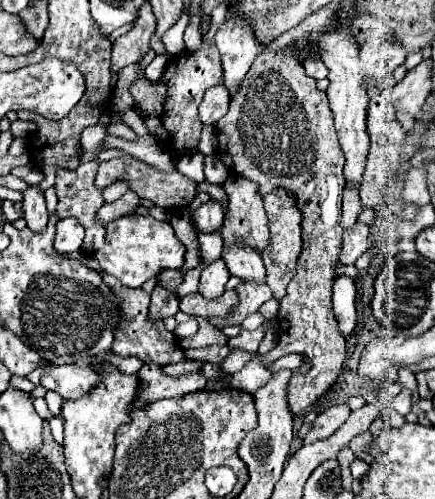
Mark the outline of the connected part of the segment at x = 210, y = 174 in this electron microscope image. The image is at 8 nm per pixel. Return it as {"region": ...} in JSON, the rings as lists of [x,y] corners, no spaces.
{"region":[[[205,156],[205,178],[209,184],[215,184],[215,186],[221,186],[229,176],[229,170],[227,166],[219,160],[219,156]]]}

